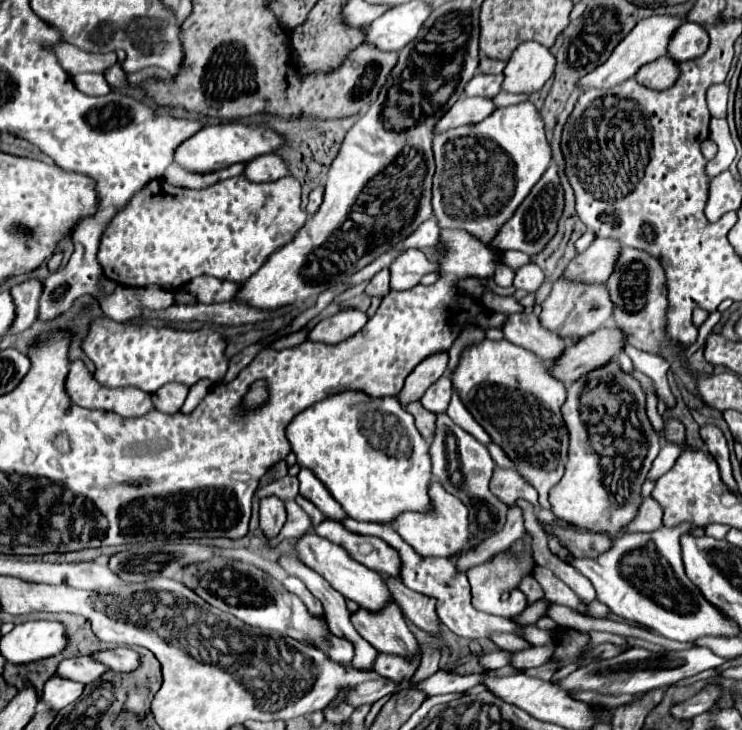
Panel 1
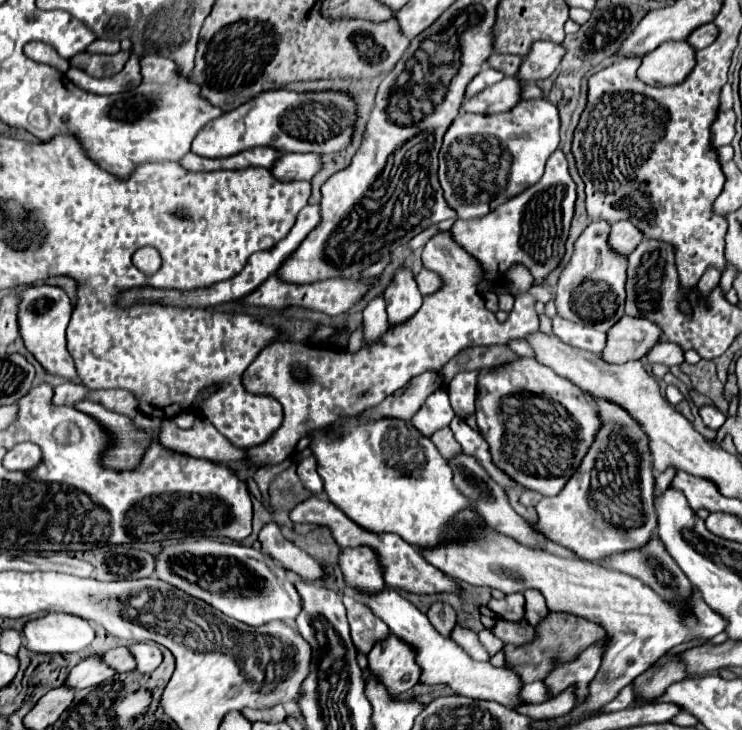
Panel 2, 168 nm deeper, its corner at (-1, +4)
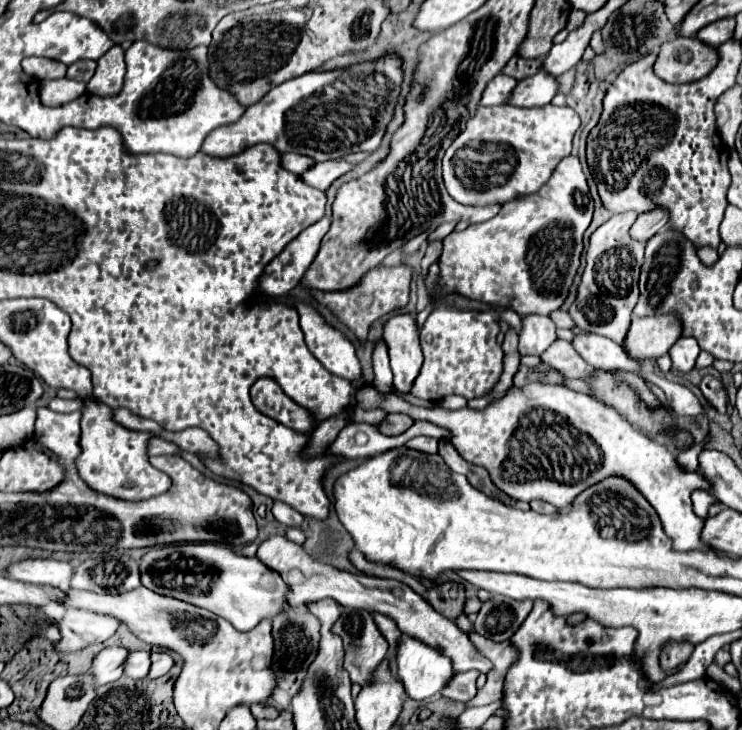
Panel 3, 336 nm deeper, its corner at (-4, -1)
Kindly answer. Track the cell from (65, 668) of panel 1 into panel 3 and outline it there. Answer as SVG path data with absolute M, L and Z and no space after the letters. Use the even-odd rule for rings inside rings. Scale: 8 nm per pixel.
M132 651L128 653L126 665L124 665L124 675L132 679L142 679L148 675L150 669L150 653L148 651Z

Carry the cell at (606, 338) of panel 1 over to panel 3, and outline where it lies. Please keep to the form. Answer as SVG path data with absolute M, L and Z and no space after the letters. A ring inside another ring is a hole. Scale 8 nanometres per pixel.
M632 317L630 331L622 343L634 361L658 359L678 341L682 329L674 317Z

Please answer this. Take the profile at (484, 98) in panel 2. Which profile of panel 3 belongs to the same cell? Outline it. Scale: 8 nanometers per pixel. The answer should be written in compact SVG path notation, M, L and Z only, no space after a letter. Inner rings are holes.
M544 71L536 73L534 77L520 79L510 93L506 105L512 107L542 107L548 105L550 99L556 95L558 83L554 77L546 75Z

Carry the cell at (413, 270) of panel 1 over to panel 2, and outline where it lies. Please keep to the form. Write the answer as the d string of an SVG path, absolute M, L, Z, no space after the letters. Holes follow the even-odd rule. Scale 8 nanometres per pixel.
M401 266L395 274L393 284L385 290L385 310L389 316L389 326L395 328L399 324L405 324L421 308L421 302L423 296L411 270Z

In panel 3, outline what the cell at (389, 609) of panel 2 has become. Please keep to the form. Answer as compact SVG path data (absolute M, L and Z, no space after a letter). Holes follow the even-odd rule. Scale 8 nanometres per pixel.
M402 635L398 641L398 651L396 651L396 667L398 667L398 677L406 685L406 693L414 701L424 701L432 695L438 695L454 677L454 667L452 659L442 655L438 649L422 643L416 637Z

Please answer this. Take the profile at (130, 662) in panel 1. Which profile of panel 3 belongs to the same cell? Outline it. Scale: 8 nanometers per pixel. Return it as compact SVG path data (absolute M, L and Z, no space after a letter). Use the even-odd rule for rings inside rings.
M164 651L152 653L152 667L150 667L148 677L160 677L160 675L168 673L172 665L174 665L174 661L172 661L172 657L168 653L164 653Z

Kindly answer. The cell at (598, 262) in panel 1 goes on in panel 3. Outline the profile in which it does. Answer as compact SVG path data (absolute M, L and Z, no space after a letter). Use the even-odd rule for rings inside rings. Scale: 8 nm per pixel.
M642 213L630 227L630 237L634 241L646 243L650 237L654 237L662 227L666 225L666 213Z

